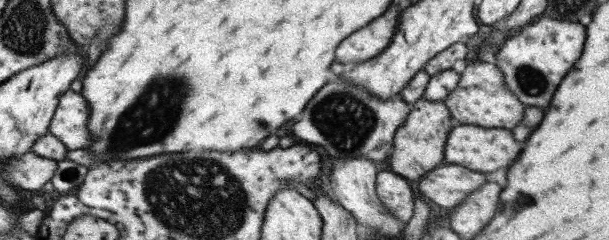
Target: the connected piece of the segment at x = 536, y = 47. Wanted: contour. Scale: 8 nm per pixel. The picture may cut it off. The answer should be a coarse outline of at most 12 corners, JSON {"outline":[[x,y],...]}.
{"outline":[[550,17],[506,35],[494,57],[524,105],[546,107],[584,27]]}

